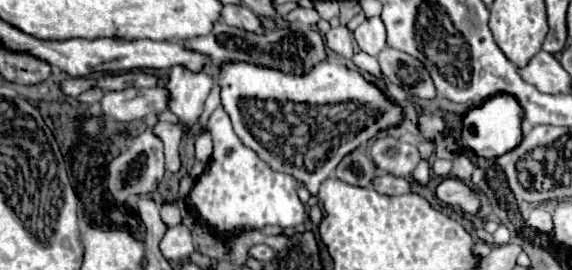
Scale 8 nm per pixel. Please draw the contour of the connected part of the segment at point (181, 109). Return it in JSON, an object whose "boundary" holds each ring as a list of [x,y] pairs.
{"boundary":[[[205,64],[199,72],[185,66],[173,66],[169,70],[167,90],[171,92],[169,110],[181,118],[185,130],[191,128],[203,112],[203,102],[213,88],[213,70]]]}

